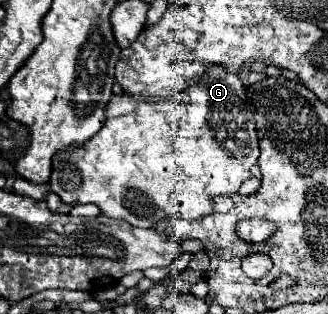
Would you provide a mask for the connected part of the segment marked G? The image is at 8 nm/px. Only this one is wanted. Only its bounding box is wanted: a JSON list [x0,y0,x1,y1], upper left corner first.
[50,65,260,227]

